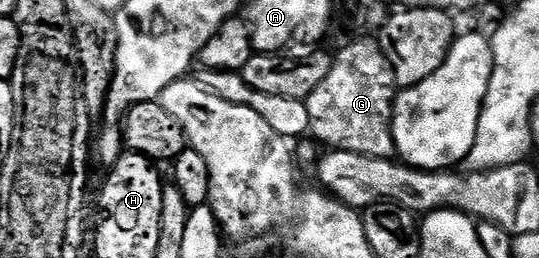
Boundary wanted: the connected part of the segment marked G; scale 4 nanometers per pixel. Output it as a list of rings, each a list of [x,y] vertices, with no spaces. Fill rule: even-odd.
[[[372,37],[360,38],[364,39],[356,39],[340,52],[335,52],[326,81],[322,81],[322,85],[318,85],[306,100],[310,109],[310,135],[313,140],[324,142],[328,149],[391,159],[396,155],[396,141],[392,136],[392,107],[398,94],[396,74],[379,42]]]

